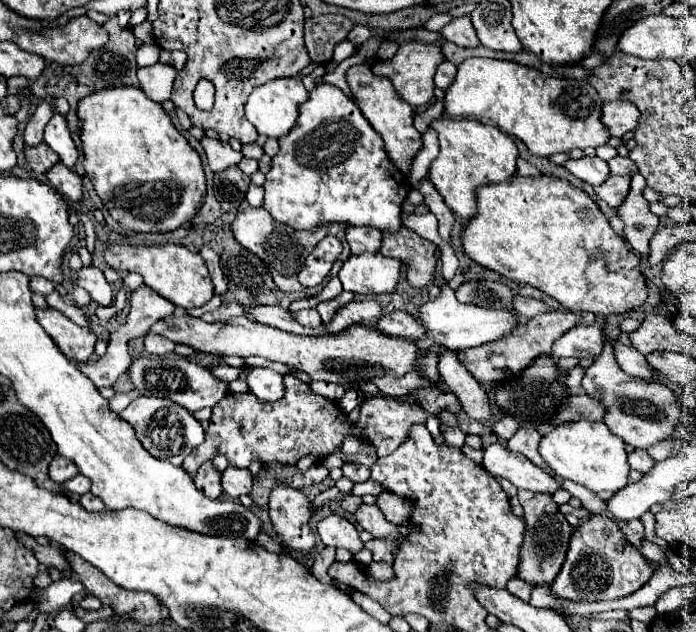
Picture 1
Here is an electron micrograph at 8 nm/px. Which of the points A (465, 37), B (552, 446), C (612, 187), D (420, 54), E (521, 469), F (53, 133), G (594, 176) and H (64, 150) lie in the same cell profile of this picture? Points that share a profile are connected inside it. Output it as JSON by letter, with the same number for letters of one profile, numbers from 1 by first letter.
{"A":1,"B":2,"C":3,"D":4,"E":5,"F":6,"G":7,"H":6}

